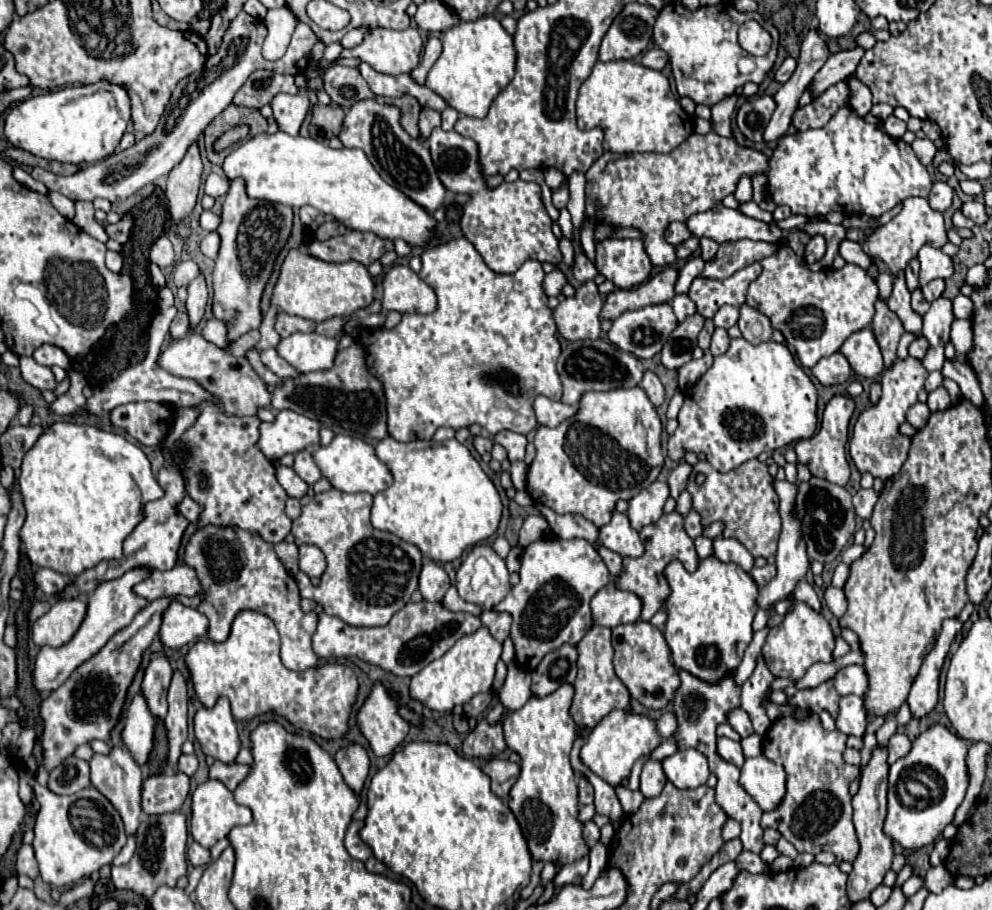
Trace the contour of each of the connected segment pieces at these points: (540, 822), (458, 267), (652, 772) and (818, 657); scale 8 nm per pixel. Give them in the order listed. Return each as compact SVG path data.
M562 685L550 697L530 697L522 709L506 715L502 721L506 745L522 757L522 771L510 789L508 805L522 827L532 859L542 863L568 865L588 855L588 845L582 839L584 825L578 821L578 785L568 759L576 739L574 721L570 721L568 713L572 697L574 687Z
M460 237L460 239L452 239L452 241L446 241L446 243L440 243L436 247L426 249L422 253L422 271L418 275L424 283L428 283L434 289L434 293L438 297L436 311L428 313L428 315L406 313L406 315L402 315L402 321L392 329L386 329L386 327L368 329L368 327L364 327L356 337L356 343L360 343L366 351L368 371L378 381L382 381L382 385L384 385L390 437L394 437L396 441L410 441L410 437L414 437L414 433L418 433L418 437L432 439L432 435L436 433L438 427L462 429L462 427L470 427L472 423L482 425L490 435L496 435L502 429L510 429L510 431L526 435L528 431L536 429L538 421L536 421L536 415L534 415L534 409L532 409L534 399L538 395L546 395L548 399L560 399L562 397L562 383L560 383L560 377L558 377L558 371L556 371L556 361L560 357L560 343L558 343L558 335L556 335L556 323L554 323L554 317L552 317L552 309L546 305L548 295L544 293L544 287L542 287L542 279L544 279L542 265L536 259L528 259L516 273L498 275L498 273L494 273L486 267L486 263L482 261L482 257L474 249L474 245L470 241L466 241L464 237Z
M648 761L642 769L642 775L640 775L640 791L644 797L658 797L664 789L664 783L666 783L666 775L664 775L664 769L662 769L662 763L660 761Z
M794 601L792 611L788 611L784 615L782 623L770 629L766 645L762 649L762 655L774 677L796 681L814 663L818 663L818 661L830 663L832 651L834 651L834 635L832 635L830 623L818 611L814 611L810 605L806 605L802 601Z

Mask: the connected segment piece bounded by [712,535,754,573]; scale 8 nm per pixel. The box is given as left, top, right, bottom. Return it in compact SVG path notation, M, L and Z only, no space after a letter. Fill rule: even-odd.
M714 537L712 539L712 545L714 545L714 555L724 561L724 563L736 563L740 565L746 573L750 573L750 569L754 567L754 557L750 555L750 551L736 539L732 537Z

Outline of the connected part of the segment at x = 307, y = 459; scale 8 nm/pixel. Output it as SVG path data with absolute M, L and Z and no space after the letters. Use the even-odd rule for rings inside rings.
M304 449L304 451L298 451L296 455L294 455L294 467L292 467L294 471L296 471L296 475L300 477L300 479L304 479L308 485L314 485L322 475L320 475L320 469L318 469L318 465L314 463L314 459L312 459L312 453L308 451L308 449Z

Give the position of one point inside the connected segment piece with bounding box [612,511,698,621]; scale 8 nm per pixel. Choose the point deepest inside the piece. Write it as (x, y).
(665, 540)

